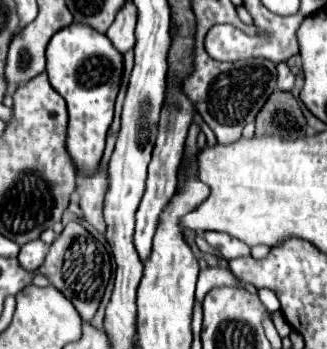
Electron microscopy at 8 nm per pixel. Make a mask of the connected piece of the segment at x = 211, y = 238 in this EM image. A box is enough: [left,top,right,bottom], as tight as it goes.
[205,232,249,260]

